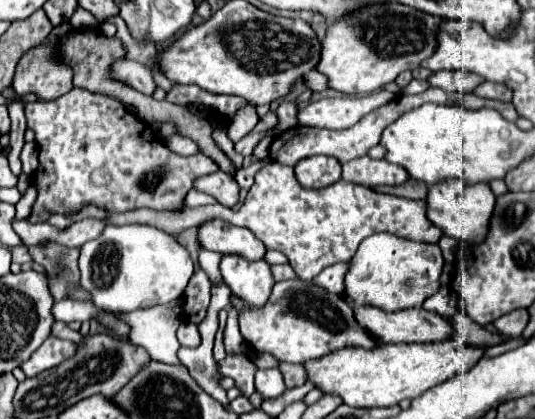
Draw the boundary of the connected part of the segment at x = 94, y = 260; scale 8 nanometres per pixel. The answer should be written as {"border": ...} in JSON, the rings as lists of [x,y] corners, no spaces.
{"border":[[[147,224],[105,226],[105,230],[81,246],[81,286],[93,296],[93,304],[111,312],[133,312],[157,304],[169,304],[187,288],[193,276],[193,260],[175,236]]]}

